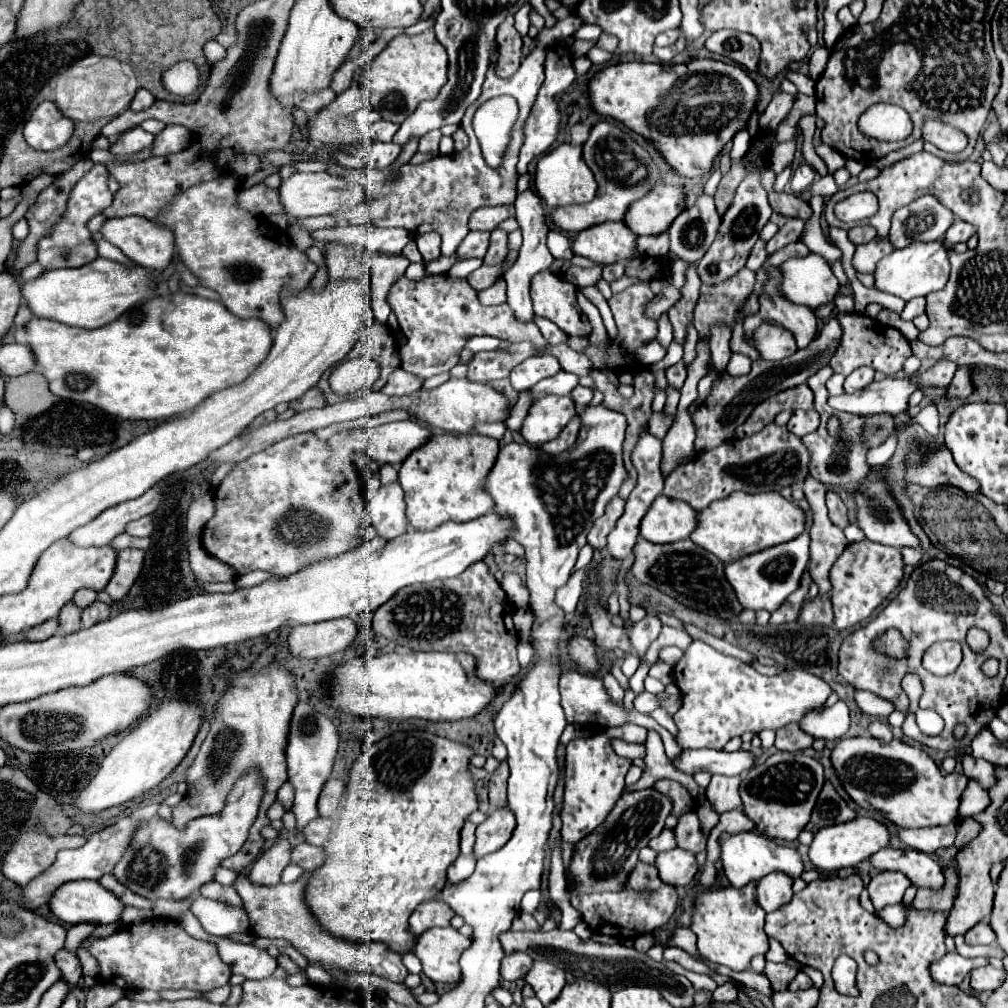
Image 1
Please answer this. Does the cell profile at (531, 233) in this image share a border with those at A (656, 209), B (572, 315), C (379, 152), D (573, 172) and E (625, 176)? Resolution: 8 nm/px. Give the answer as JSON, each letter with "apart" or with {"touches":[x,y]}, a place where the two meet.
{"A":"apart","B":{"touches":[529,290]},"C":"apart","D":{"touches":[541,199]},"E":{"touches":[549,219]}}

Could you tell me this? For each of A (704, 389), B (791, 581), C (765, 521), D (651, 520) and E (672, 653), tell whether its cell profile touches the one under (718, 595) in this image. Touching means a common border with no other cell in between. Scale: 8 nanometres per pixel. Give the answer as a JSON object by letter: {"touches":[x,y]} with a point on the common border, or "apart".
{"A":"apart","B":{"touches":[732,587]},"C":{"touches":[707,550]},"D":{"touches":[662,543]},"E":"apart"}

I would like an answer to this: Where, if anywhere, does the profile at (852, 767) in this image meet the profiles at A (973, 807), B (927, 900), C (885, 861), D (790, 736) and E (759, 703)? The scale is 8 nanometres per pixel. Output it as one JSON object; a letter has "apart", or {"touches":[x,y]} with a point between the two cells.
{"A":{"touches":[961,797]},"B":"apart","C":"apart","D":"apart","E":"apart"}

